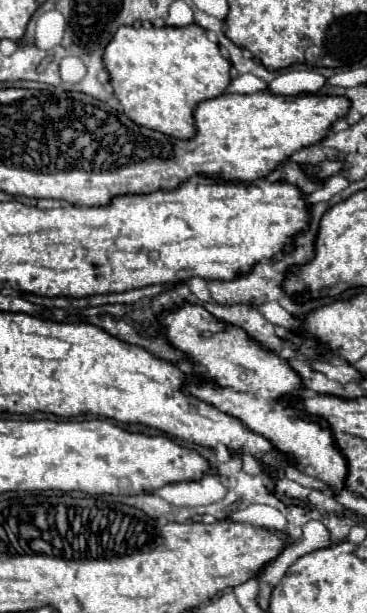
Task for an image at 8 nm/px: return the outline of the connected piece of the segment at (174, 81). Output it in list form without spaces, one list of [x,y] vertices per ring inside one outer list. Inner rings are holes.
[[[141,25],[139,29],[135,29],[135,27],[119,27],[117,35],[111,39],[111,43],[109,43],[107,49],[105,49],[103,61],[105,61],[105,67],[107,67],[109,73],[111,73],[111,85],[113,85],[113,89],[115,89],[115,97],[121,101],[125,115],[129,115],[129,119],[133,119],[135,123],[139,123],[139,125],[143,125],[143,127],[149,127],[149,129],[153,129],[153,131],[161,131],[161,133],[165,133],[165,135],[169,135],[169,137],[175,137],[175,139],[191,139],[191,137],[195,135],[195,117],[193,117],[193,113],[195,113],[197,103],[223,95],[223,93],[227,91],[227,87],[229,87],[229,81],[231,81],[231,77],[229,77],[231,63],[221,55],[219,45],[213,43],[213,41],[207,37],[207,31],[205,31],[203,27],[199,27],[199,25],[189,25],[189,27],[161,27],[161,29],[157,29],[157,27],[153,27],[153,25]]]

